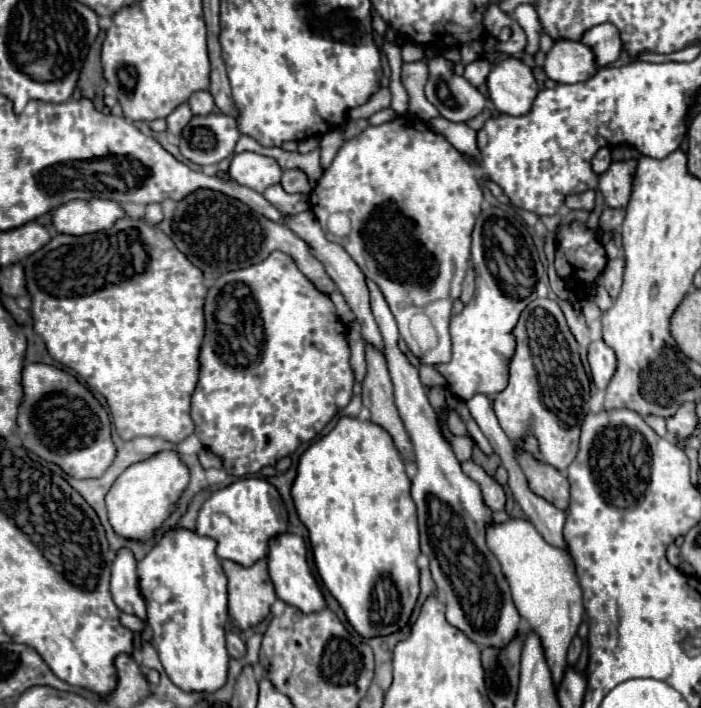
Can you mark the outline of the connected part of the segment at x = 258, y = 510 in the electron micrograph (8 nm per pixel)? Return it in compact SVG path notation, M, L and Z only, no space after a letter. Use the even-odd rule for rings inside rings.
M257 477L239 479L215 491L199 509L197 533L217 541L217 557L235 561L243 567L267 557L269 539L287 531L287 509L277 489Z

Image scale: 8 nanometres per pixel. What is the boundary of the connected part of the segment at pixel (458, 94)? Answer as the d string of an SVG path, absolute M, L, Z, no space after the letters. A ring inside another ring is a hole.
M441 55L427 61L429 79L425 85L427 99L439 115L449 121L467 121L479 115L485 107L485 97L465 79L455 75L453 63Z

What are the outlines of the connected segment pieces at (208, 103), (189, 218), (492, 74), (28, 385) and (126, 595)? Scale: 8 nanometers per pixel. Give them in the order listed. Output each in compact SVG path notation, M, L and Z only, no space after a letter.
M195 91L191 97L189 97L189 107L195 115L207 115L213 111L215 103L213 103L213 97L209 91Z
M197 189L177 203L173 215L173 243L203 273L227 273L235 269L245 269L265 261L271 251L283 251L293 257L299 271L319 291L327 295L335 291L335 283L325 273L323 263L309 253L305 241L301 241L285 225L269 221L267 217L249 209L239 199L227 197L219 191Z
M503 57L491 65L487 75L487 93L499 113L525 115L539 93L531 67L521 59Z
M45 363L23 365L21 385L23 401L17 415L17 435L23 447L59 465L75 479L101 477L109 463L113 463L115 445L111 439L109 415L93 393L71 373Z
M119 549L111 567L111 595L123 613L145 619L145 601L137 587L137 561L129 549Z

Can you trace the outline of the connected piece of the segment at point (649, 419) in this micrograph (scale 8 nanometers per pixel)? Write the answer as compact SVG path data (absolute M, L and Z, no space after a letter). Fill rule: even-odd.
M645 415L645 423L657 433L657 435L661 435L661 437L665 437L667 435L667 429L665 429L665 421L661 419L661 417L657 417L657 415Z

